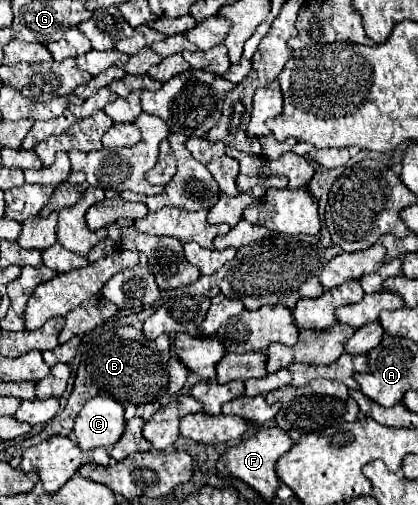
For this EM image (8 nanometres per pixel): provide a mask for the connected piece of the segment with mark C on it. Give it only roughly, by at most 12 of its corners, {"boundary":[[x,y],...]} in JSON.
{"boundary":[[108,395],[84,403],[74,423],[80,449],[114,445],[124,407]]}

